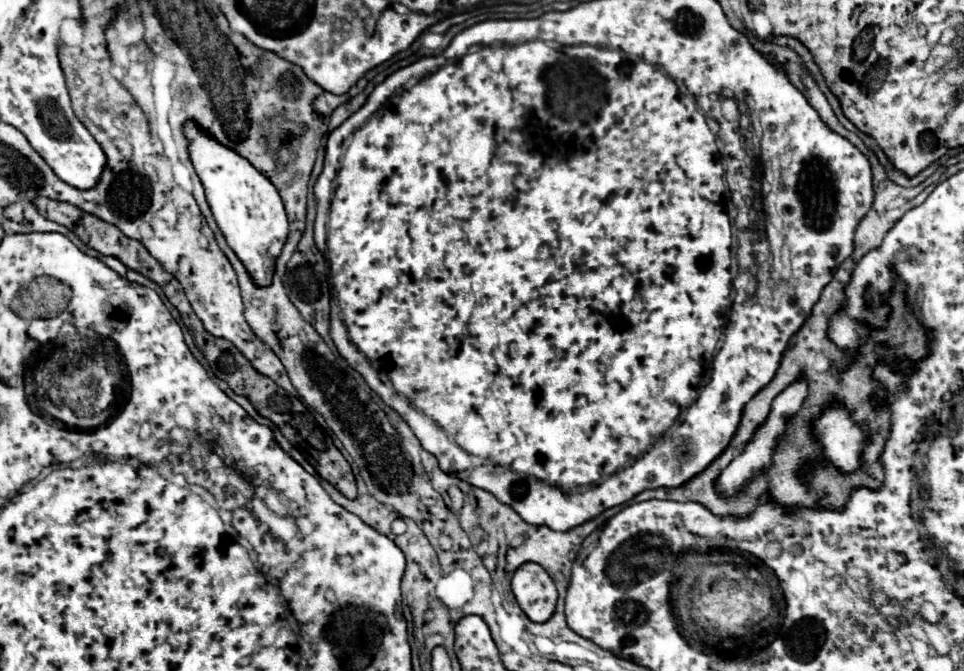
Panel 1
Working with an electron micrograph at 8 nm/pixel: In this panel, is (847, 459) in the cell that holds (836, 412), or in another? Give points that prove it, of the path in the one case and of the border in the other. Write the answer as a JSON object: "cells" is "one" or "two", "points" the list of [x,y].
{"cells":"one","points":[[840,452]]}

